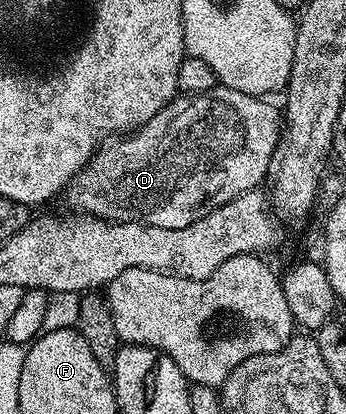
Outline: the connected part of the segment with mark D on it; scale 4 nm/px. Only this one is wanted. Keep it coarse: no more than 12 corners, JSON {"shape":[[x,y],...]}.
{"shape":[[216,85],[108,136],[72,210],[183,229],[267,178],[285,119]]}

